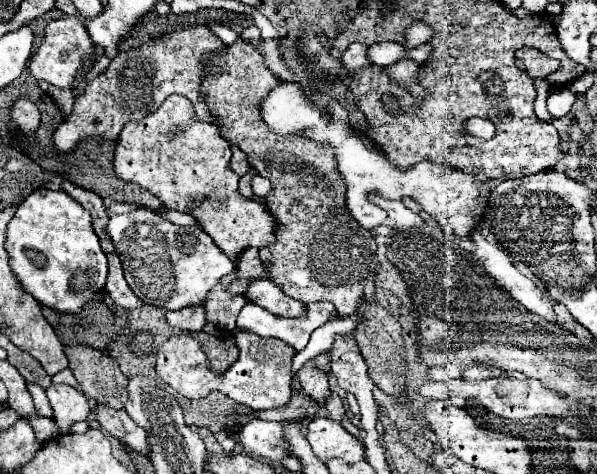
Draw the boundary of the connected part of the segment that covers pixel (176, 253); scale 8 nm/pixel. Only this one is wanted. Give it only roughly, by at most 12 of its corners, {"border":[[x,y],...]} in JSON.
{"border":[[146,208],[110,216],[130,290],[202,304],[228,256]]}

